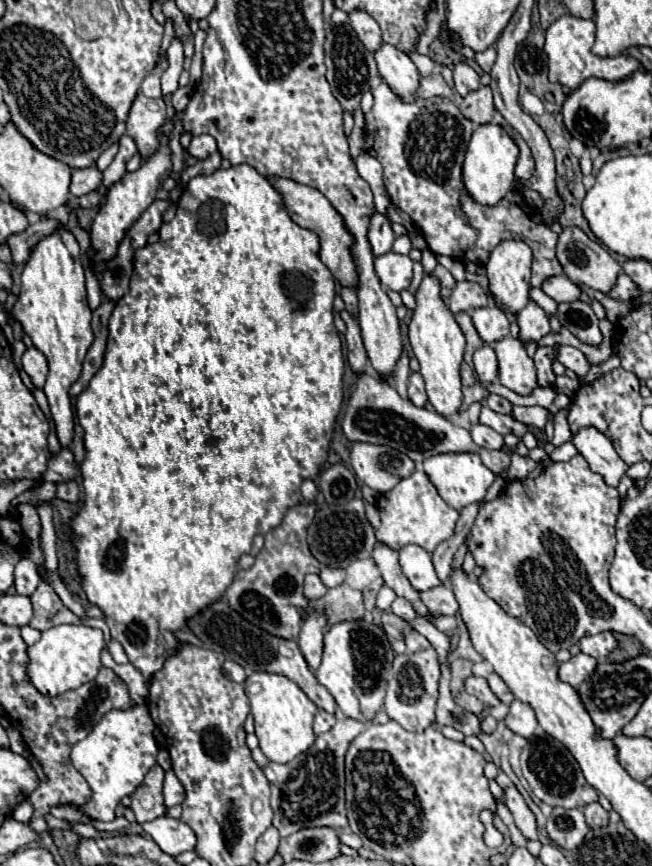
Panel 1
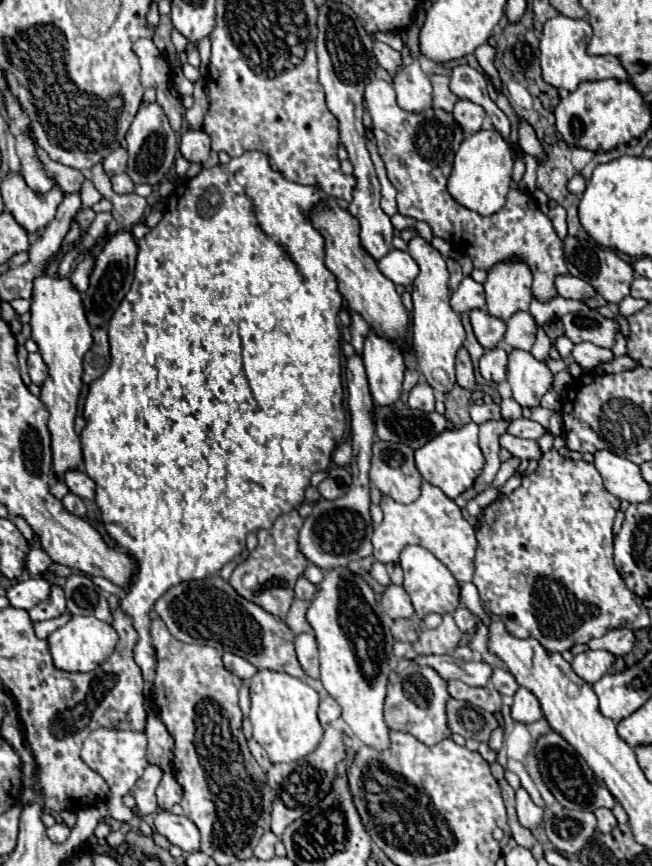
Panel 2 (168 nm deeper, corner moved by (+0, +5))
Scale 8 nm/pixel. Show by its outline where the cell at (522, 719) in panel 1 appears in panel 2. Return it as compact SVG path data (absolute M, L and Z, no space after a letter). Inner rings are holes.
M521 687L521 689L515 693L513 699L515 699L515 701L513 701L513 707L511 707L511 717L513 717L515 721L529 725L529 723L535 723L535 721L539 721L539 719L543 717L541 705L539 705L537 697L535 697L531 691L527 691L527 689Z

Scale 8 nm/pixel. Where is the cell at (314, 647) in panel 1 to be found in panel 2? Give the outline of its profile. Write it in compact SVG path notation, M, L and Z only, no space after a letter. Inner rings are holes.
M303 633L295 637L295 651L297 651L297 659L301 663L301 667L305 669L305 673L311 679L319 677L319 661L317 661L317 643L315 643L315 635L313 633Z

